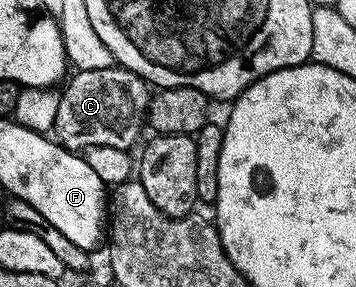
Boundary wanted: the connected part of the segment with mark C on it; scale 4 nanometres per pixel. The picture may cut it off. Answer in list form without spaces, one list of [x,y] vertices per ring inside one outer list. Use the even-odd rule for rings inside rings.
[[[121,67],[77,70],[69,78],[70,86],[61,90],[60,107],[52,130],[58,144],[66,149],[85,151],[92,147],[120,147],[127,151],[139,144],[138,136],[148,117],[151,90],[147,82]],[[138,141],[138,142],[137,142]]]

